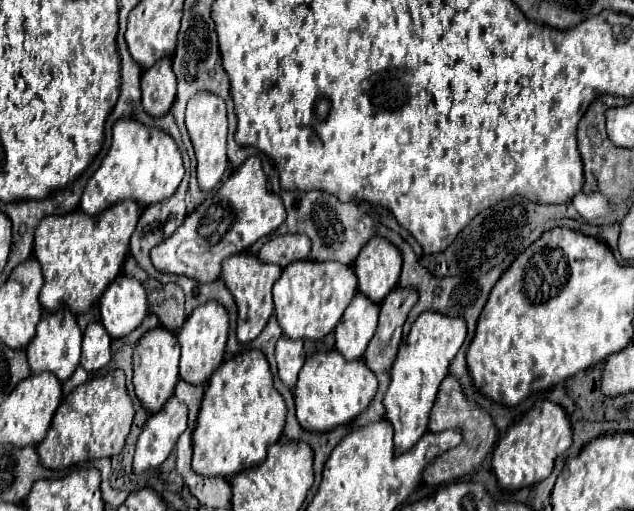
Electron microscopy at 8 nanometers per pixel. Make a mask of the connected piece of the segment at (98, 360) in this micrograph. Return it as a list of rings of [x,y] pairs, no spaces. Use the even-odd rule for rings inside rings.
[[[90,323],[84,331],[80,365],[92,373],[102,369],[110,361],[110,335],[100,323]]]

